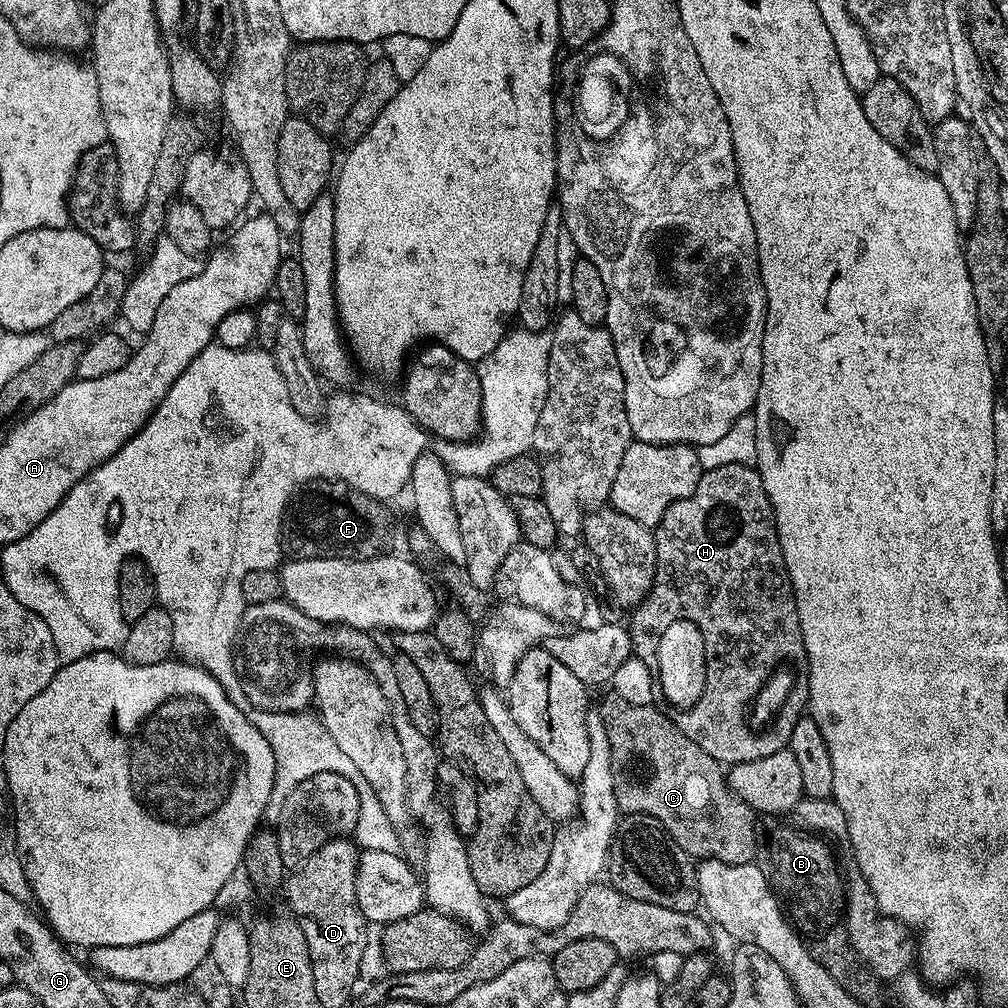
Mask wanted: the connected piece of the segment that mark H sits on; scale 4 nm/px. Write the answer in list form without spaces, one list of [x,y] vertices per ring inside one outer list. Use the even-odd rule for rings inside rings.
[[[731,464],[730,466],[718,466],[717,468],[709,468],[701,475],[698,486],[694,486],[694,494],[690,494],[686,498],[682,498],[678,502],[674,502],[666,510],[666,514],[662,514],[660,523],[654,529],[656,537],[656,577],[652,583],[652,589],[646,594],[646,598],[642,603],[634,609],[631,609],[630,616],[632,621],[627,621],[626,627],[628,633],[632,635],[632,651],[641,660],[646,662],[646,667],[650,669],[650,678],[654,678],[654,696],[661,705],[669,704],[666,715],[669,720],[675,724],[678,730],[682,730],[682,734],[686,734],[686,738],[690,738],[690,742],[694,742],[698,746],[702,746],[702,750],[706,750],[706,754],[710,754],[710,758],[714,758],[721,766],[724,766],[724,756],[726,754],[726,744],[722,742],[726,736],[718,736],[720,734],[720,726],[732,726],[732,722],[736,722],[736,696],[726,696],[728,684],[740,684],[740,682],[730,682],[728,676],[728,650],[730,650],[730,642],[740,642],[740,638],[770,638],[770,640],[750,640],[750,644],[754,646],[788,646],[790,654],[794,656],[808,656],[804,649],[804,639],[802,638],[802,630],[798,622],[798,614],[796,613],[796,598],[792,595],[792,583],[788,577],[788,567],[784,561],[782,554],[782,546],[780,539],[776,533],[776,519],[772,513],[772,503],[766,494],[766,486],[762,486],[762,478],[755,467],[750,464]],[[686,626],[698,626],[700,638],[702,638],[702,660],[704,660],[704,674],[708,676],[708,682],[704,686],[700,686],[698,696],[700,702],[696,702],[693,706],[680,704],[680,647],[676,645],[676,631]]]

